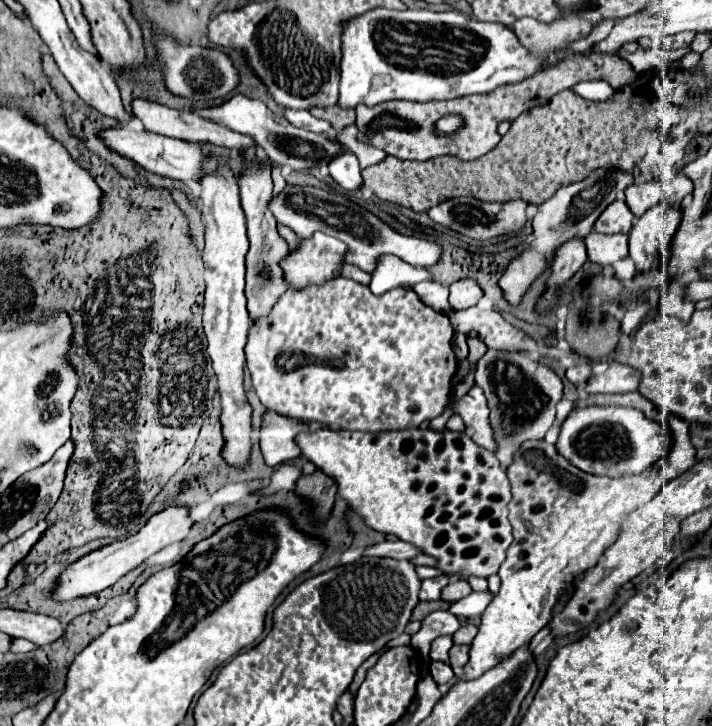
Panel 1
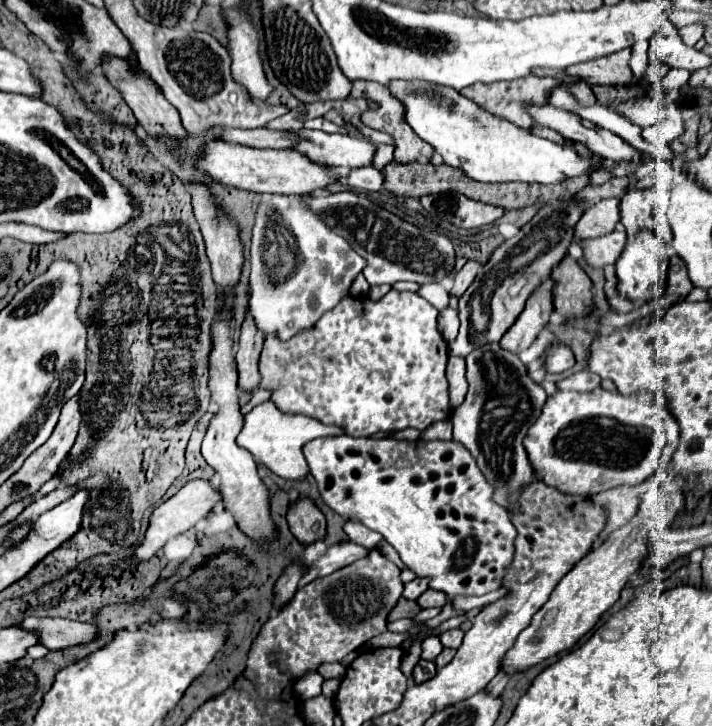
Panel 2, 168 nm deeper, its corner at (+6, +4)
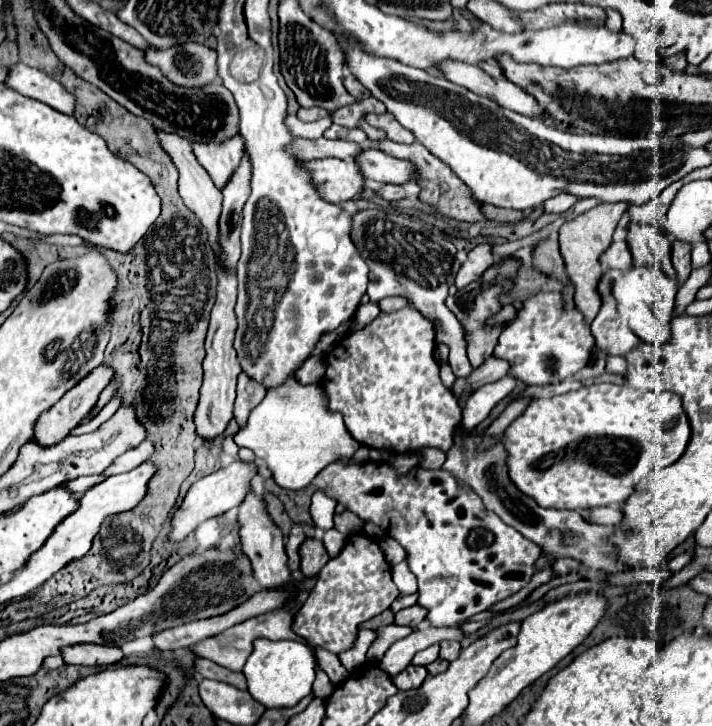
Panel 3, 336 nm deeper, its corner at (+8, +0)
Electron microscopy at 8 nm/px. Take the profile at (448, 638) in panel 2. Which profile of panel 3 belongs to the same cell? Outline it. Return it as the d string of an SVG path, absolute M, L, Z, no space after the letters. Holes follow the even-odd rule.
M441 642L439 658L447 660L447 662L453 662L459 656L459 650L461 650L461 644L459 642Z

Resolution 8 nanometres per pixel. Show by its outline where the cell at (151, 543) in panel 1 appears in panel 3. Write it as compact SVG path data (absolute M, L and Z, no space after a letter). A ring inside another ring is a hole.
M237 460L237 462L233 462L233 464L225 466L225 468L219 468L219 470L213 472L213 474L197 480L197 482L189 488L189 492L187 492L181 508L171 516L173 530L171 530L171 534L169 534L169 540L179 542L179 540L183 540L187 534L191 534L201 522L209 520L209 518L213 518L213 516L219 516L219 514L223 514L223 512L227 512L227 510L231 510L231 508L237 508L237 506L241 504L241 500L247 496L247 492L249 492L249 488L251 488L251 480L253 480L255 474L257 474L257 466L255 466L255 464Z

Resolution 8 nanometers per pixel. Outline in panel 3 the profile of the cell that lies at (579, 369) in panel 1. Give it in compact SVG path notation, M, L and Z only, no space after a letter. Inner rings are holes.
M539 292L531 300L523 302L517 316L507 322L497 340L493 356L499 360L509 360L513 368L509 374L523 382L525 386L535 384L557 384L571 378L581 368L587 366L595 348L595 338L591 336L589 324L577 308L567 310L561 292Z

